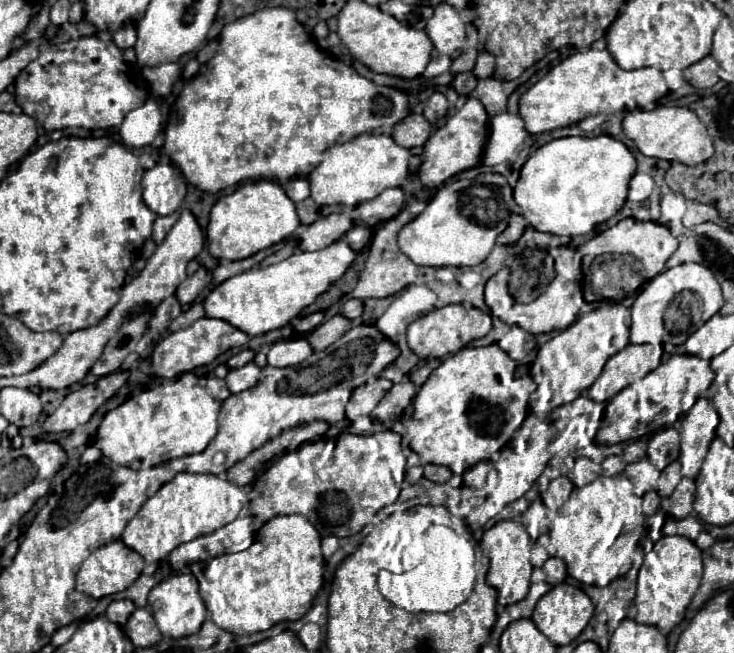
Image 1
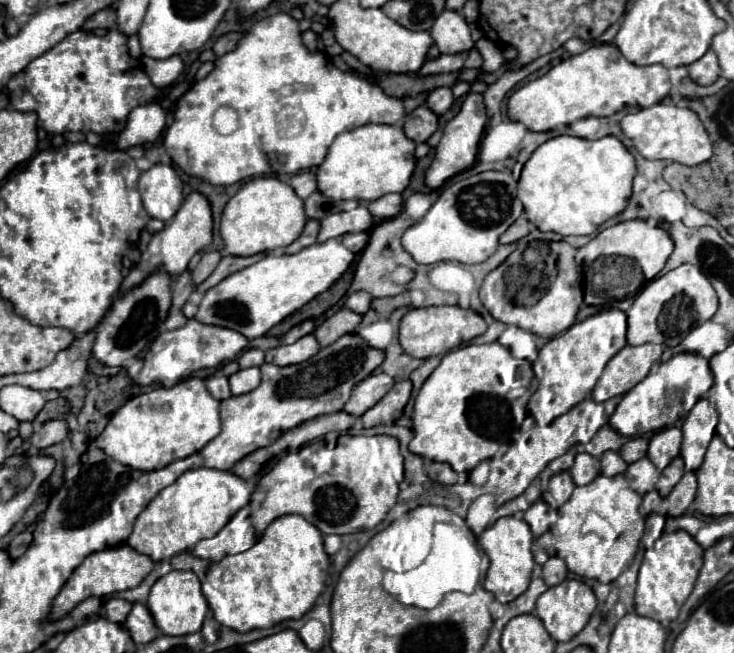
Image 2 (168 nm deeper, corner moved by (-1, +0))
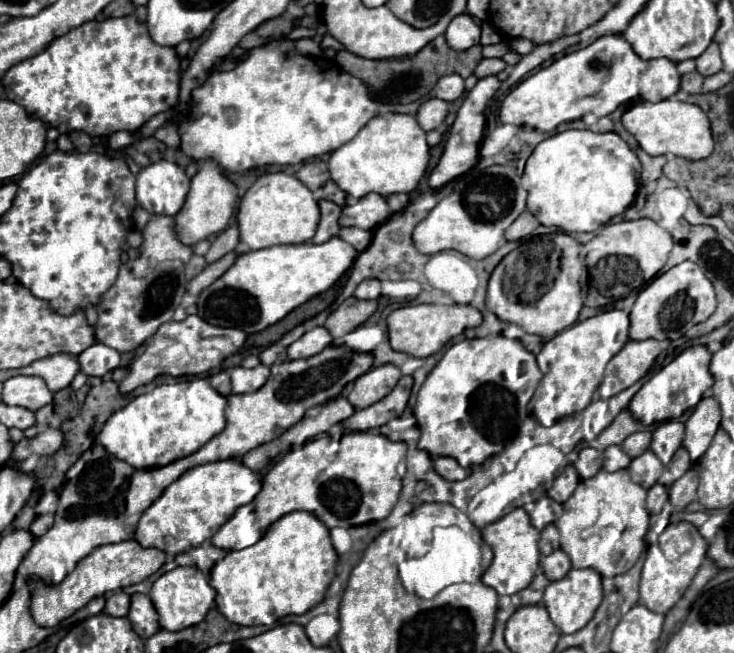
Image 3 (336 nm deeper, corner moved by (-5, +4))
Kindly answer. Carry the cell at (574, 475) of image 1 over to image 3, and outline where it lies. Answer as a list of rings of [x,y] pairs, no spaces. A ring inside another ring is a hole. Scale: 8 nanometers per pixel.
[[[583,448],[573,466],[579,472],[579,476],[583,480],[587,480],[587,478],[595,476],[603,468],[603,452],[599,452],[595,448]]]

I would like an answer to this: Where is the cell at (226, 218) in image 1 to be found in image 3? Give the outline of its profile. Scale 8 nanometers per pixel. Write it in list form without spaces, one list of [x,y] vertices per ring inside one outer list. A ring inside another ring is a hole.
[[[323,160],[307,162],[297,172],[297,178],[285,172],[263,174],[245,192],[237,210],[237,228],[241,242],[249,250],[261,250],[277,244],[301,244],[313,238],[319,224],[319,206],[311,190],[321,188],[329,180],[327,164]]]

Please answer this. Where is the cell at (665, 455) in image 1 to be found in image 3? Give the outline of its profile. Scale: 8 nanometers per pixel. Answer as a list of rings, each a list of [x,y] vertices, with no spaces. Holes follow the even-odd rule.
[[[677,420],[663,422],[663,424],[659,424],[655,428],[653,440],[651,440],[651,450],[657,454],[657,458],[663,464],[669,464],[673,454],[681,448],[683,434],[685,434],[685,426],[681,422],[677,422]]]

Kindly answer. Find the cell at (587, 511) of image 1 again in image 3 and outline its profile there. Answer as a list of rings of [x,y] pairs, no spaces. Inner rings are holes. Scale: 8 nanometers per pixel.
[[[599,470],[593,478],[581,480],[577,490],[563,504],[563,516],[555,522],[558,530],[555,550],[567,552],[573,568],[591,568],[601,576],[617,576],[631,570],[645,548],[649,528],[645,496],[647,490],[631,482],[627,470]]]

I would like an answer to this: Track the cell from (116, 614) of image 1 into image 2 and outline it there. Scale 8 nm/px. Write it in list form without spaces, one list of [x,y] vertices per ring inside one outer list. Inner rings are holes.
[[[109,598],[105,602],[105,616],[111,620],[111,622],[117,622],[117,624],[123,624],[127,614],[131,612],[131,602],[127,600],[121,600],[121,598]]]

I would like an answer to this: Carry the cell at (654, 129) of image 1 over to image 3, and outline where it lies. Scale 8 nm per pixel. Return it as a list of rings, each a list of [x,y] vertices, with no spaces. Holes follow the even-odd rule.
[[[667,98],[657,104],[646,101],[636,103],[631,110],[623,114],[623,126],[637,138],[639,146],[649,156],[675,154],[687,160],[701,160],[707,158],[715,146],[709,118],[705,116],[705,112],[695,104],[679,102],[675,98]]]

